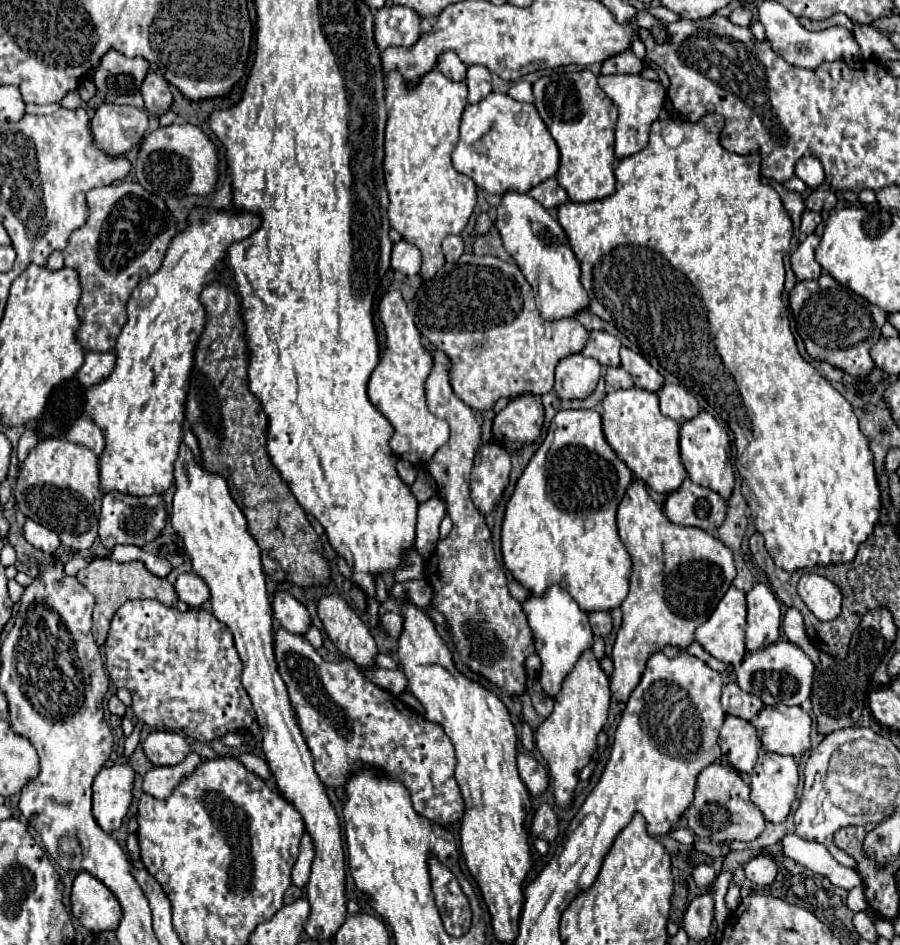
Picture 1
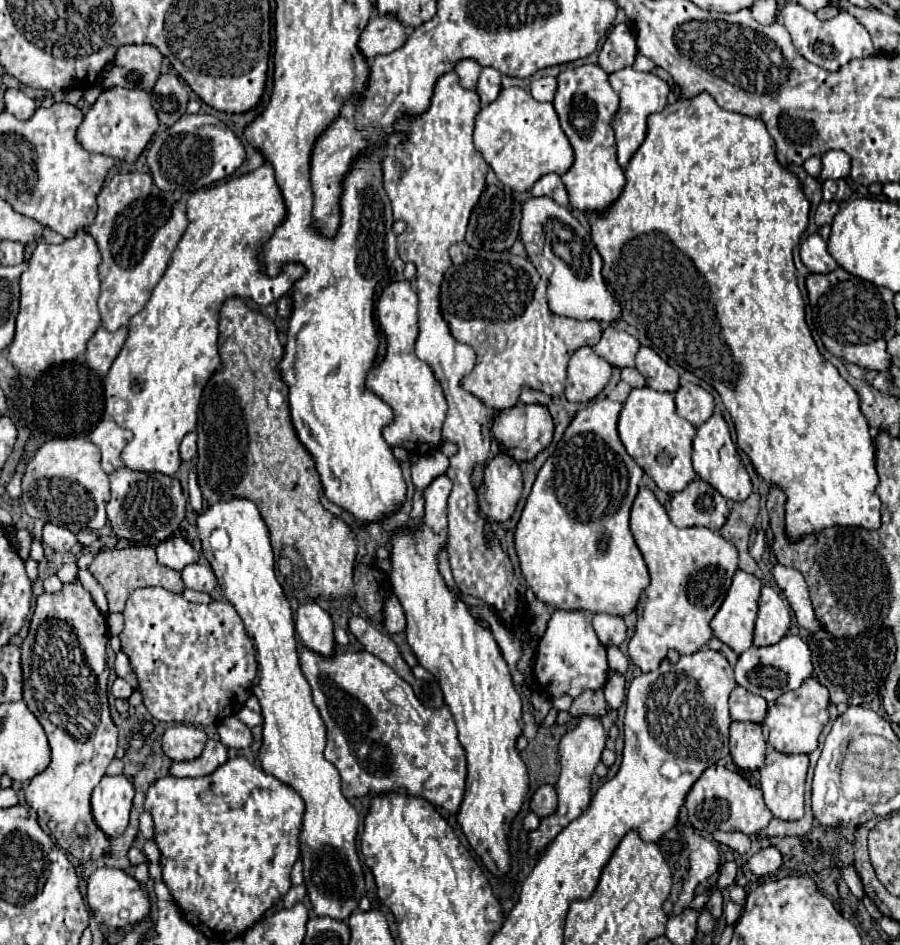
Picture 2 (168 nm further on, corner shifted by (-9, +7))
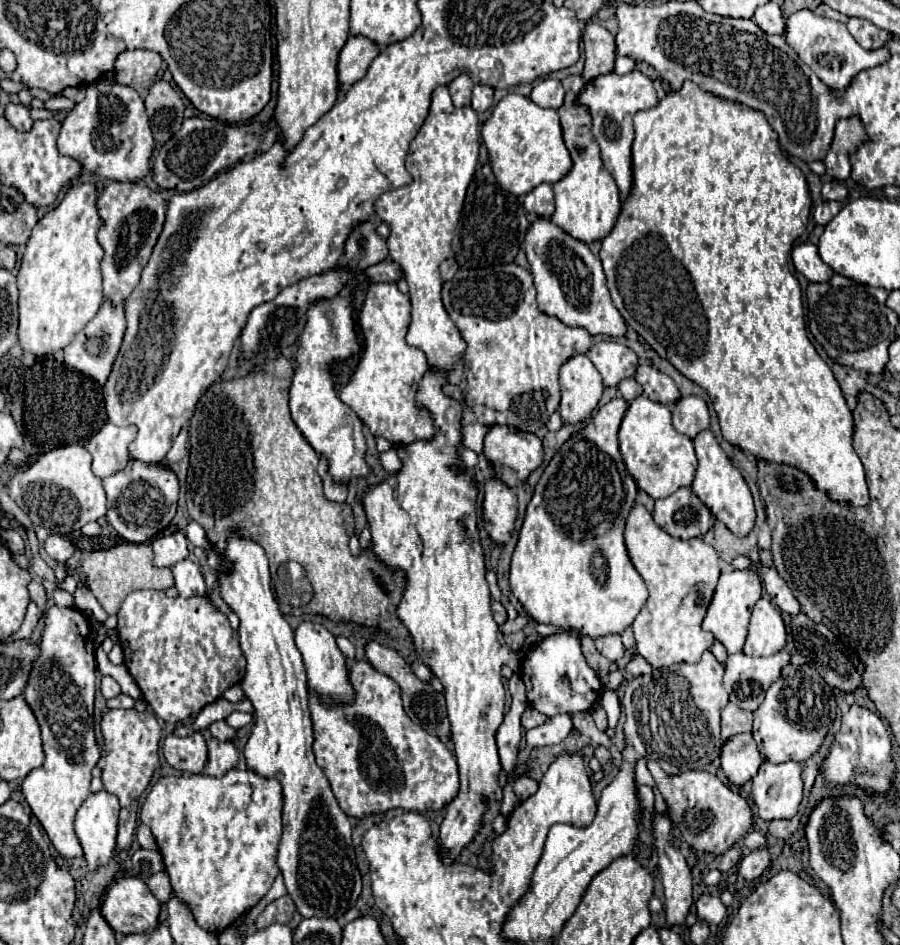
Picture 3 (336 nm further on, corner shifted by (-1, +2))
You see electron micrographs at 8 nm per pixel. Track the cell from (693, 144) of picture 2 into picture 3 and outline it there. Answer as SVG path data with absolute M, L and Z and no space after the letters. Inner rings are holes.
M690 80L684 82L680 92L670 92L664 100L660 100L658 106L638 112L634 116L634 130L636 130L636 138L632 144L632 176L634 176L632 188L630 194L622 200L622 210L618 214L616 226L602 240L598 252L598 258L604 266L604 274L608 278L608 290L614 306L618 308L626 324L638 336L642 336L662 358L666 358L678 372L682 372L688 380L692 380L694 384L698 384L702 390L708 392L714 410L718 414L722 436L726 442L738 446L742 452L758 460L786 464L786 466L794 466L796 470L802 470L812 478L816 488L822 490L832 502L838 502L842 506L846 504L866 506L870 502L870 496L866 490L862 462L852 448L852 436L854 436L852 412L844 400L844 394L830 366L818 356L816 348L808 340L806 326L804 326L800 284L788 270L788 256L792 250L792 242L806 230L810 206L812 206L808 184L802 172L784 158L784 154L778 148L776 134L766 122L762 112L752 112L742 104L720 100L700 90L700 86L692 84Z

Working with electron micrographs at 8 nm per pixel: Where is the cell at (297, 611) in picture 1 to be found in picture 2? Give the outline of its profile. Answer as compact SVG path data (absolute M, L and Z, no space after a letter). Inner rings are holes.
M308 603L308 605L298 607L296 633L298 633L300 643L306 649L310 649L322 657L332 657L336 653L332 619L316 603Z

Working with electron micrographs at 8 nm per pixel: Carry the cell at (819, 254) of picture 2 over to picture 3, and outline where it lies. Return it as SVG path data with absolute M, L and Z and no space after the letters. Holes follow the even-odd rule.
M810 242L798 244L792 250L792 262L794 262L794 268L800 274L804 274L810 282L828 282L834 274L834 270L822 262L818 248Z

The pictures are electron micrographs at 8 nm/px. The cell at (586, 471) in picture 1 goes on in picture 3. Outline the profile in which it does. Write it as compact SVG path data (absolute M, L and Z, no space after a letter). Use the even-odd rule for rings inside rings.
M624 398L610 400L580 432L572 434L560 446L536 484L534 496L526 508L516 550L512 554L510 586L524 610L540 624L572 628L588 634L590 638L614 632L622 634L648 600L646 584L630 560L622 536L626 516L634 506L638 492L638 486L628 474L618 450L618 426L626 406L628 402Z

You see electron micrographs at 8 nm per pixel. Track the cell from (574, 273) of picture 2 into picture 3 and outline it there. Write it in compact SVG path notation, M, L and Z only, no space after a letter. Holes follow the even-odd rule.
M540 216L526 230L524 250L538 290L540 312L556 316L570 328L586 328L592 336L602 334L618 338L626 334L626 322L610 300L602 264L584 242L572 238L550 218Z

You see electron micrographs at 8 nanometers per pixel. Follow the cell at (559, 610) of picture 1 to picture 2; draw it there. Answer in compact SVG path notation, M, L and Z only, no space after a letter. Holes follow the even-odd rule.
M554 611L544 637L536 647L536 661L532 669L534 681L550 695L578 697L582 691L596 691L608 681L608 661L606 647L598 641L592 617L584 611Z

